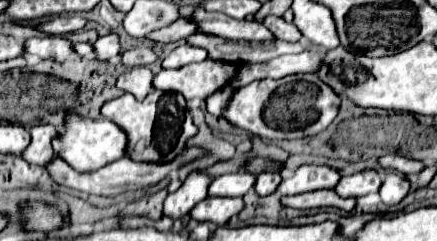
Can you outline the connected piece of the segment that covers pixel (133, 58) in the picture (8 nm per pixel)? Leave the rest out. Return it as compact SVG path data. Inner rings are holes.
M138 47L125 51L121 55L122 63L127 67L145 66L155 62L157 55L151 48Z

